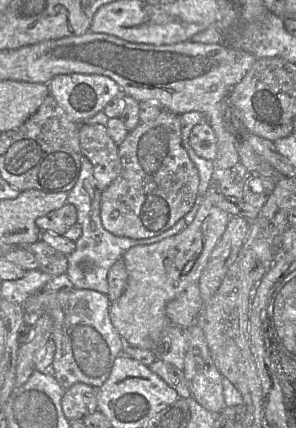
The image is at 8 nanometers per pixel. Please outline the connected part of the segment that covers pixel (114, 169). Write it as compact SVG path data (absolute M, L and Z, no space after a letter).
M101 124L79 125L79 141L84 157L93 166L97 187L102 192L121 172L118 146L109 136L107 127Z

